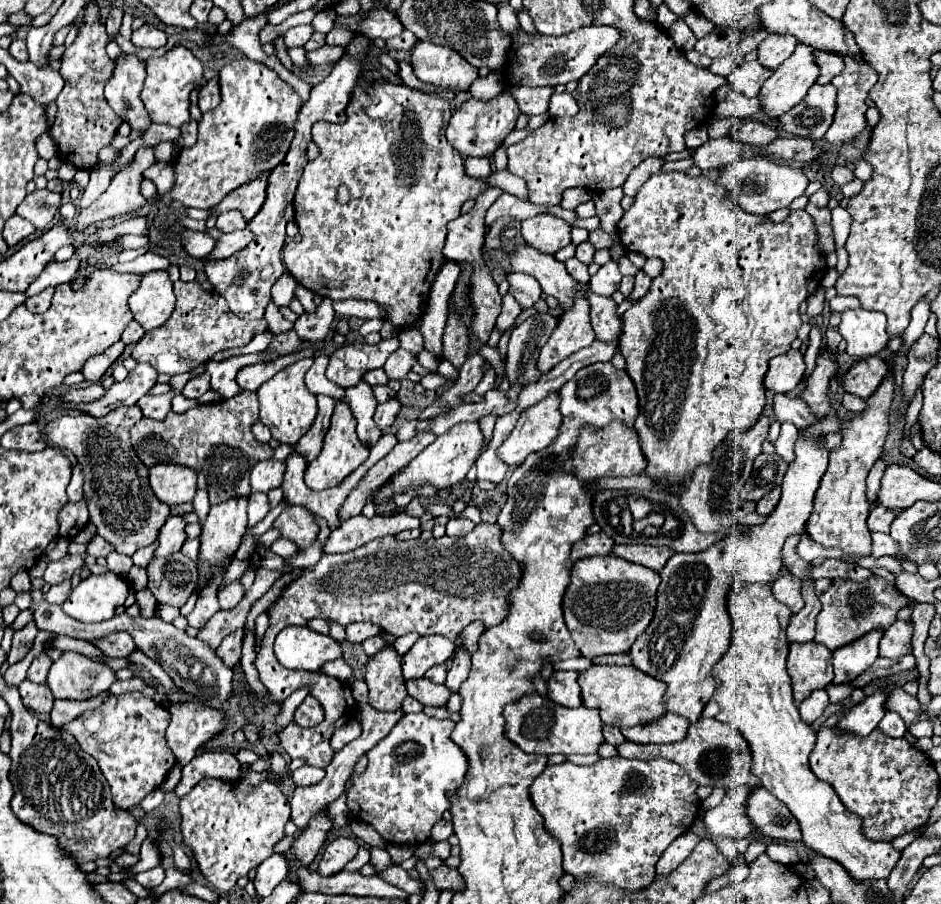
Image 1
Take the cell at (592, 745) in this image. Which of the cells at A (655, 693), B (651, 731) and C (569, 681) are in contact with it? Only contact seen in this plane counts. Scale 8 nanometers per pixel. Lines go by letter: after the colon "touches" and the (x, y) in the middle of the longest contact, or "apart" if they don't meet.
A: touches (597, 710)
B: apart
C: touches (563, 705)

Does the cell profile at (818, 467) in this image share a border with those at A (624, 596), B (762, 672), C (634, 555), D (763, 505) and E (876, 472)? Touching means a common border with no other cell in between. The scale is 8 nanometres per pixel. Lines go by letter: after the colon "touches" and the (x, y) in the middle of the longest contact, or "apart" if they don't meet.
A: touches (652, 614)
B: touches (731, 627)
C: touches (666, 562)
D: touches (778, 501)
E: apart

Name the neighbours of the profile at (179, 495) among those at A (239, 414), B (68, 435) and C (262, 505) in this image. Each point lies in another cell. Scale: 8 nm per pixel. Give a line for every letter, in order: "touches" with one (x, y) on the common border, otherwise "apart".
A: touches (174, 463)
B: touches (154, 491)
C: apart

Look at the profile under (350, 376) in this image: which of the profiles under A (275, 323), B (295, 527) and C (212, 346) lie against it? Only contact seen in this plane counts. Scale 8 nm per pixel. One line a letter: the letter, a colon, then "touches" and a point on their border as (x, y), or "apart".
A: apart
B: apart
C: apart

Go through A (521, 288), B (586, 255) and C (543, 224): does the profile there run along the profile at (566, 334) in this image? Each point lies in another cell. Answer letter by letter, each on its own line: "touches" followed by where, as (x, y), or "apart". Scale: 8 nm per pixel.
A: apart
B: apart
C: apart

